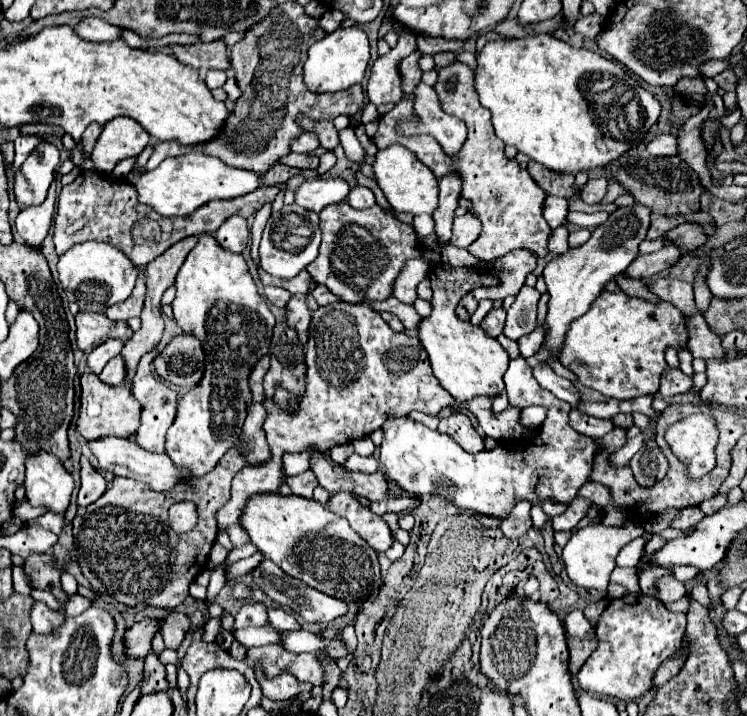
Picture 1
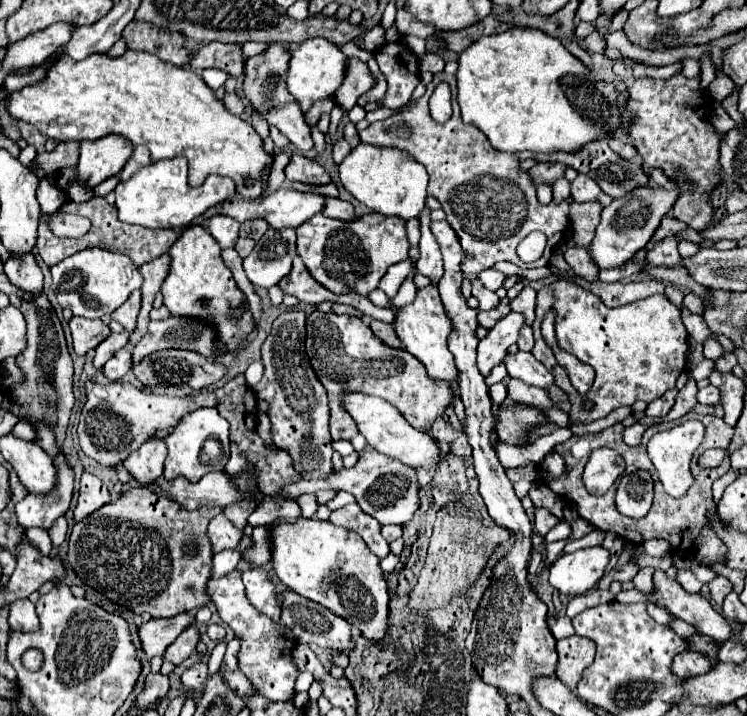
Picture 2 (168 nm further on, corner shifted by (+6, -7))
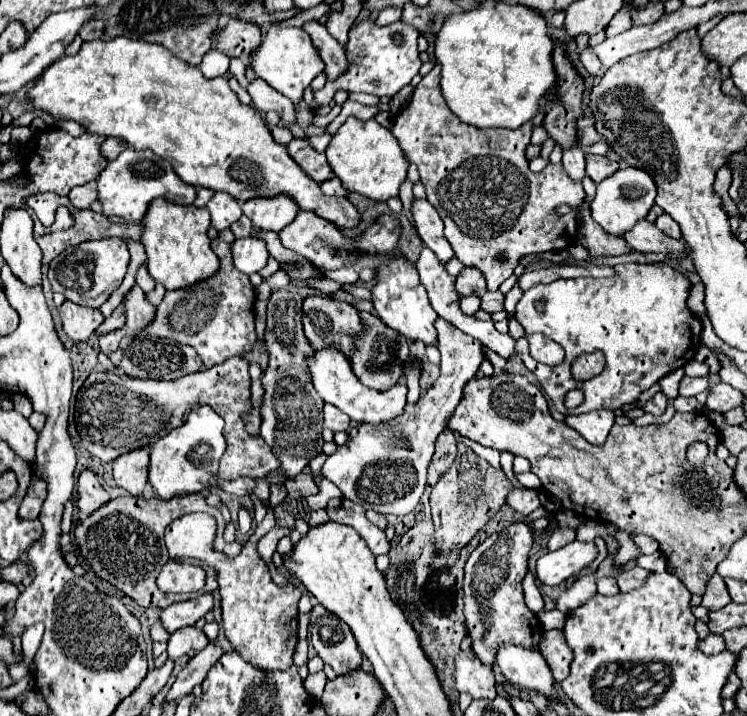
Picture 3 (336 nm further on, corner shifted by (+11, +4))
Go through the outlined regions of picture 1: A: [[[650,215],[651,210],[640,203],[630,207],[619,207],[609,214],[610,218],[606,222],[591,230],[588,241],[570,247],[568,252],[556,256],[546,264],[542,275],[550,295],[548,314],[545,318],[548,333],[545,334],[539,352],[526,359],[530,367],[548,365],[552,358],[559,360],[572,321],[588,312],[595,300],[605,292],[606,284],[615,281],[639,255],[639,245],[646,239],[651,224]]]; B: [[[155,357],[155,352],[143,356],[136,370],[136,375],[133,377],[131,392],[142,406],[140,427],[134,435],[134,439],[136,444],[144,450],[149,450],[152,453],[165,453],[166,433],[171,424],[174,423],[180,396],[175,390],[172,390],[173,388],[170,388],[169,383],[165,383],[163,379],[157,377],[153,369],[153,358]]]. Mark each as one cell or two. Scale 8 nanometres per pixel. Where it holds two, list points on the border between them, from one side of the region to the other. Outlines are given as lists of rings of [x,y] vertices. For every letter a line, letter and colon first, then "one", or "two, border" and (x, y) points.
A: one
B: one

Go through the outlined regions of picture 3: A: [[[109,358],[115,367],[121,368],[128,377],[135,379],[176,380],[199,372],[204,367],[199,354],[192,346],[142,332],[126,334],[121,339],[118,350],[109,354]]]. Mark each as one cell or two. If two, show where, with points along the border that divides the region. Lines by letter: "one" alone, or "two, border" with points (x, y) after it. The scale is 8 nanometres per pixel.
A: one

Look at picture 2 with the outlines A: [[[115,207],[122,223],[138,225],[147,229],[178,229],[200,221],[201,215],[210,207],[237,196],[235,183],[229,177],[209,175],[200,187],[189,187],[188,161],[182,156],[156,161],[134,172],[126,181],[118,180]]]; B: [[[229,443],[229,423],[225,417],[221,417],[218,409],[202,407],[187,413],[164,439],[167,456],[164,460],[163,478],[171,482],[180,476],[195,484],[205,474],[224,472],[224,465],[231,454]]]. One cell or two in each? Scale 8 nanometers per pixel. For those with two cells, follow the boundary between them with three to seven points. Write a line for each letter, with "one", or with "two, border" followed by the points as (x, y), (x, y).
A: one
B: one

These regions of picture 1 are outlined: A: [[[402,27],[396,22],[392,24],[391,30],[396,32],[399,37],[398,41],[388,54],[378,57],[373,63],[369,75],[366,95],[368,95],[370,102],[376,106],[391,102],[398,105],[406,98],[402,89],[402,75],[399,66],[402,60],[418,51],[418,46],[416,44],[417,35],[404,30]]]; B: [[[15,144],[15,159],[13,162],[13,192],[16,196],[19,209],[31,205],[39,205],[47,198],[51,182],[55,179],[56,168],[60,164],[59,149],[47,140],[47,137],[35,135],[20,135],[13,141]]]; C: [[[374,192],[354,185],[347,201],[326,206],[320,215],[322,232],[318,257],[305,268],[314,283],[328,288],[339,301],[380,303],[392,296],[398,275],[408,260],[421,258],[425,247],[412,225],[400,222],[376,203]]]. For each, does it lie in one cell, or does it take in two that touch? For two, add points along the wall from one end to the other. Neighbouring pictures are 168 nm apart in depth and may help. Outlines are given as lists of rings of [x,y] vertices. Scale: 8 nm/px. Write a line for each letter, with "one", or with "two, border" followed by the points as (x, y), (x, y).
A: one
B: two, border (40, 137), (19, 169), (14, 170)
C: two, border (346, 201), (353, 207), (358, 208), (369, 207), (373, 203), (376, 204)

